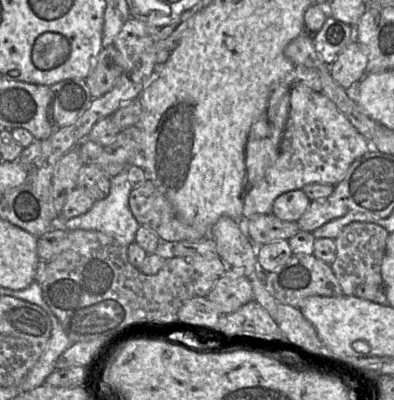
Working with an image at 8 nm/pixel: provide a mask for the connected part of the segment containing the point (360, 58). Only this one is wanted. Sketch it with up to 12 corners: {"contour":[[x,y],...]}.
{"contour":[[351,41],[330,65],[343,89],[366,74],[365,49]]}

